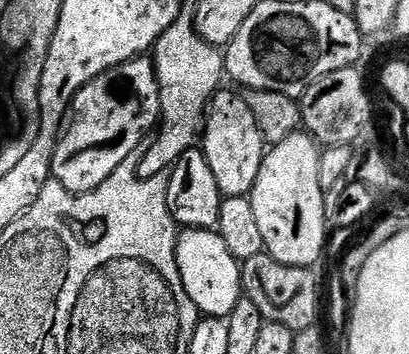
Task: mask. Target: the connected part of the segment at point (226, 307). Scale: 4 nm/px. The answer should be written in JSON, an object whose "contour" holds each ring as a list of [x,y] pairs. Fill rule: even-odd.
{"contour":[[[185,229],[177,239],[177,262],[183,287],[187,287],[187,295],[191,295],[198,314],[227,319],[235,311],[235,303],[243,295],[241,262],[227,251],[227,243],[214,230]]]}

